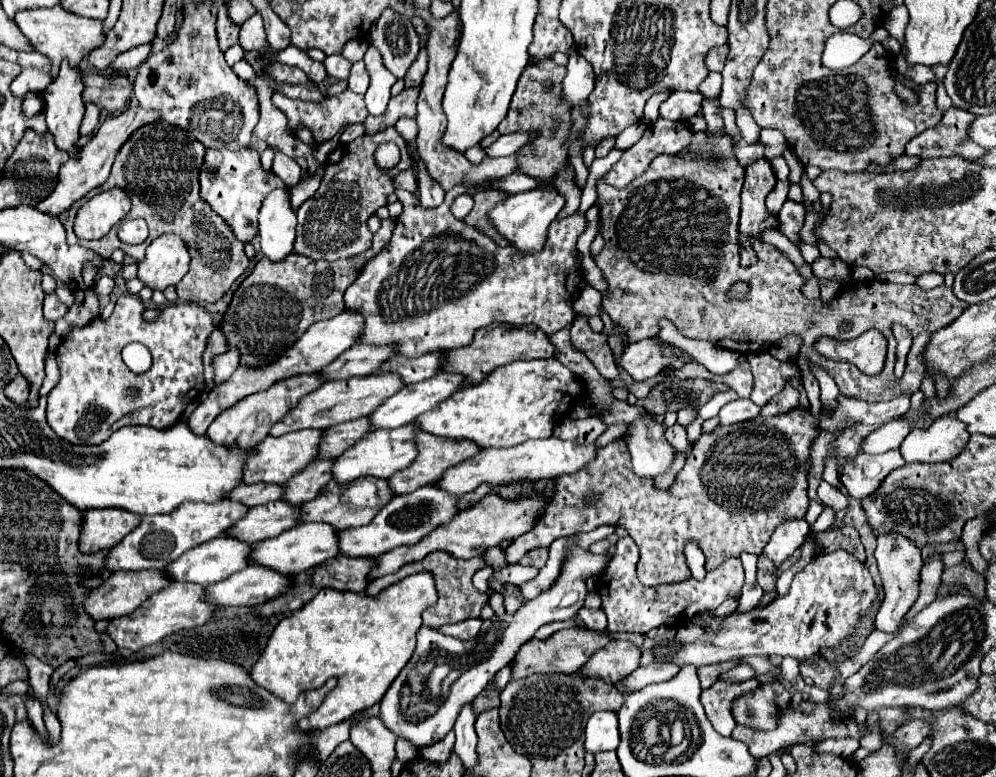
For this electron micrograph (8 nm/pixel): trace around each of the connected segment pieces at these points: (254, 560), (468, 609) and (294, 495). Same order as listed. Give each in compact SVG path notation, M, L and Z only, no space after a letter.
M298 524L298 528L290 528L282 532L280 536L274 536L270 540L262 540L252 546L250 552L250 564L264 566L270 570L276 570L280 574L298 574L306 572L308 568L314 568L330 558L338 556L338 534L330 524Z
M432 552L430 556L426 556L424 560L420 562L414 562L414 564L406 564L402 566L398 572L390 574L390 576L382 576L382 578L376 578L376 580L370 580L364 594L366 596L376 596L382 588L388 588L392 582L398 582L410 574L416 574L416 572L432 572L434 576L434 582L436 582L436 592L438 592L438 600L434 606L426 608L426 612L422 612L422 620L426 626L430 628L440 628L444 624L456 624L456 622L462 622L462 620L468 620L468 618L480 618L480 612L482 612L482 606L488 602L488 594L480 594L478 590L474 590L472 586L472 576L476 570L484 568L484 560L482 558L474 558L474 560L456 560L452 556L448 556L446 552Z
M312 460L302 472L294 474L282 484L282 488L286 488L286 496L282 496L282 500L286 500L288 504L310 502L314 496L318 496L320 488L328 484L332 476L330 468L332 460Z

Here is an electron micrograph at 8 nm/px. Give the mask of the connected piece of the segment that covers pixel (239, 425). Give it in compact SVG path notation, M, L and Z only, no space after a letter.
M304 374L304 376L294 376L282 382L276 382L274 386L270 386L264 392L258 392L254 396L248 396L244 400L240 400L236 406L232 406L230 410L222 412L214 424L210 426L210 430L206 432L210 436L210 440L218 442L220 446L236 446L240 450L248 450L252 446L256 446L258 442L262 442L266 438L266 434L270 432L270 428L290 410L298 404L298 400L306 394L310 394L312 390L316 390L324 380L318 374Z

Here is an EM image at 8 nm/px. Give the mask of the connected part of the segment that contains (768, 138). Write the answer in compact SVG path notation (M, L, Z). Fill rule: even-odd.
M762 130L760 140L766 144L764 154L766 154L768 160L772 160L772 158L776 158L776 156L782 156L782 152L788 148L786 138L784 138L778 130Z

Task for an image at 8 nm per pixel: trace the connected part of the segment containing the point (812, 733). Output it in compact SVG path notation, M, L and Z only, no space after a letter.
M802 700L800 704L788 704L786 708L782 708L782 712L778 712L778 726L772 732L762 732L762 730L754 730L754 728L746 728L742 724L736 724L731 737L734 740L740 740L748 746L750 754L754 758L762 758L768 756L784 746L792 746L798 742L806 742L806 744L816 744L818 740L826 740L826 738L864 738L870 732L870 724L864 722L860 724L852 714L842 716L840 712L836 712L836 708L830 702L808 702Z

